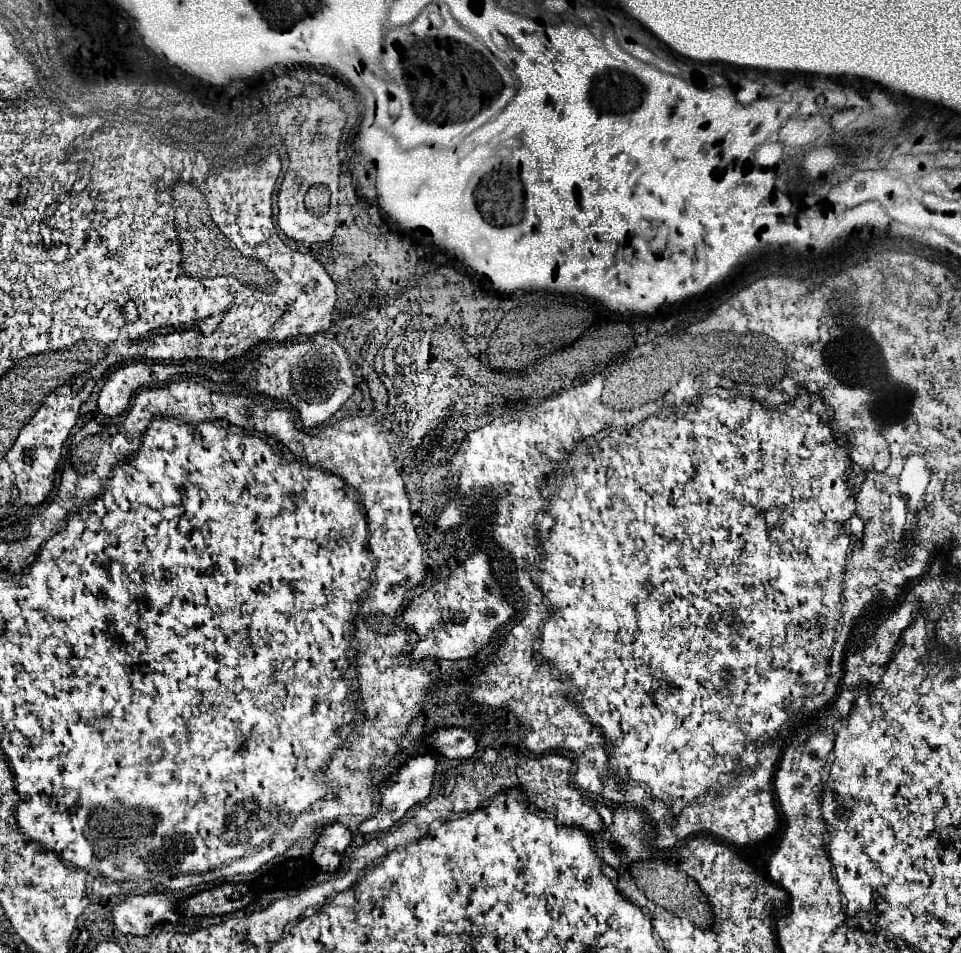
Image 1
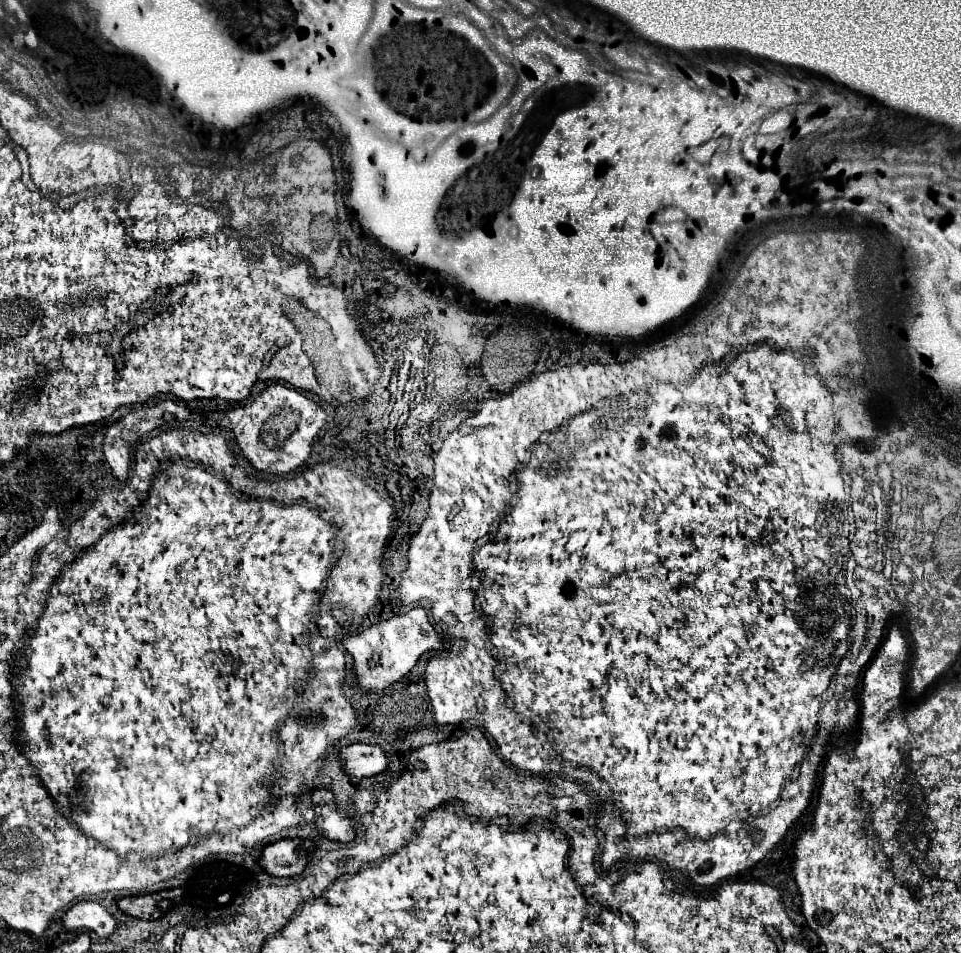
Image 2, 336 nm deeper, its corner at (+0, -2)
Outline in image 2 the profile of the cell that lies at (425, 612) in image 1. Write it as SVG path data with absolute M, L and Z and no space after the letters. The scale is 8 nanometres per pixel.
M415 607L401 617L381 621L357 635L343 637L343 647L353 657L353 671L361 689L381 691L395 685L405 673L409 673L423 653L441 651L443 643L439 641L433 625L427 621L427 613L421 607Z

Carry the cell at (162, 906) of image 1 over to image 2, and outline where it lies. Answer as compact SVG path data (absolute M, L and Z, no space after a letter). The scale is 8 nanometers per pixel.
M83 901L73 905L63 915L61 921L65 931L89 929L89 931L95 931L99 937L109 937L117 929L117 921L107 913L107 909L93 901Z

